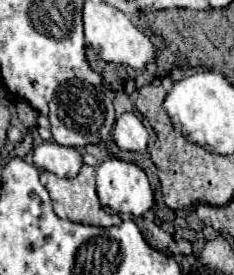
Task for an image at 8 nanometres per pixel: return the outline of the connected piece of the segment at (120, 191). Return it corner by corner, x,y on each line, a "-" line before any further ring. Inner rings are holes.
110,157
96,173
96,191
100,203
118,213
144,215
152,203
154,193
146,173
134,163

